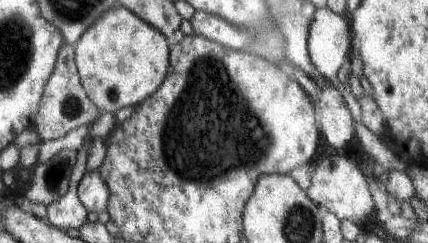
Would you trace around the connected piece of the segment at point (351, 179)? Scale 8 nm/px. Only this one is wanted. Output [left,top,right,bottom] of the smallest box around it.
[304,152,377,225]

